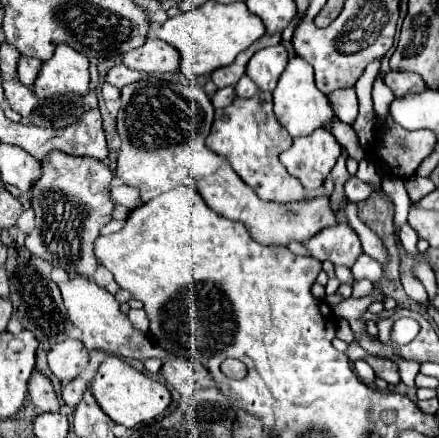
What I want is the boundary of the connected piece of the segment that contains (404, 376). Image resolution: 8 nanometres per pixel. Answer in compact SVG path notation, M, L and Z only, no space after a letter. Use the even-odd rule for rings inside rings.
M392 358L400 366L401 381L409 387L415 386L415 377L420 372L420 362L416 360L404 360L404 358Z

